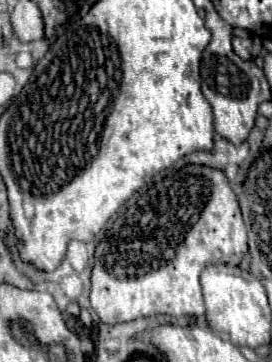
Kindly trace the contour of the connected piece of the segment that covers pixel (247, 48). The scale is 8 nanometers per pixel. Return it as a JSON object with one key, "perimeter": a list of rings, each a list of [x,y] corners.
{"perimeter":[[[235,37],[233,39],[233,49],[235,49],[235,53],[241,57],[241,59],[251,59],[251,49],[253,49],[253,43],[251,43],[251,39],[249,37]]]}

